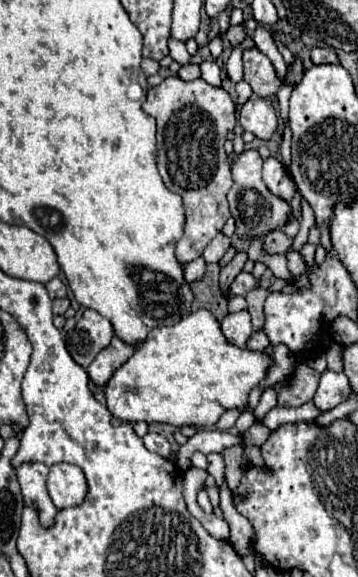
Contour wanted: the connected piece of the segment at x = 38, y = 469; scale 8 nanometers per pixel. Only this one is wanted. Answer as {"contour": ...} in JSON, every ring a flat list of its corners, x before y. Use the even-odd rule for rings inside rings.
{"contour":[[40,462,22,464,18,470,18,482,22,488,24,504,36,508,38,520,44,528,50,528,54,524,54,518,58,514,58,508,52,504,48,490,46,490,46,478,48,478,48,466]]}

